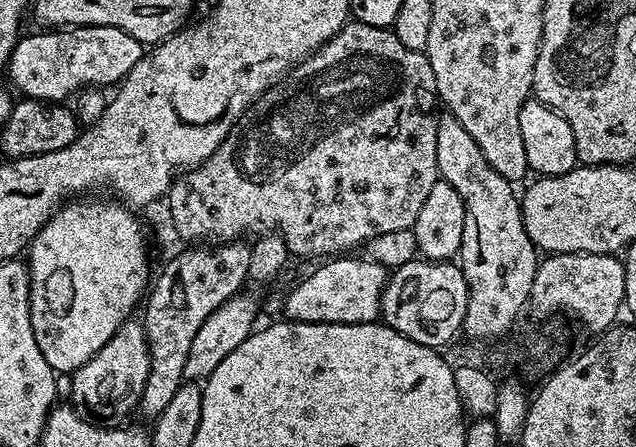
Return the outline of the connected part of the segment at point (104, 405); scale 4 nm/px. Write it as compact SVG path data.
M129 318L119 326L100 352L85 360L85 364L81 364L81 368L77 368L70 375L72 398L70 401L99 420L125 417L138 405L138 400L143 394L150 359L150 346L142 323Z

